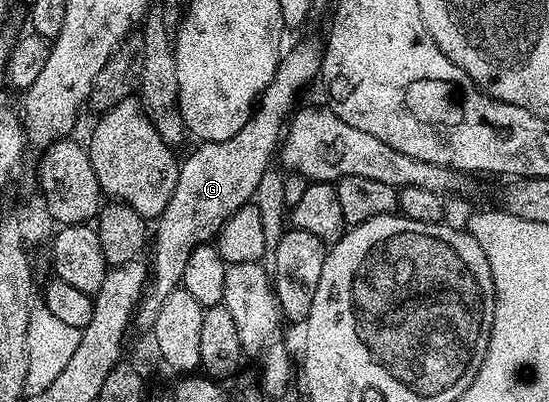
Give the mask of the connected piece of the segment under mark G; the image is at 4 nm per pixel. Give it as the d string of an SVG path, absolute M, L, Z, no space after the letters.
M303 40L291 49L282 53L277 70L265 86L259 97L255 111L225 142L203 142L188 154L179 165L177 186L173 190L168 206L157 218L157 232L153 234L153 262L151 261L151 279L149 291L140 301L136 313L136 325L150 329L154 327L164 299L177 287L180 287L185 274L185 262L189 262L189 254L198 244L214 241L223 224L246 204L252 203L257 182L261 182L261 174L272 163L271 155L276 155L285 136L285 125L289 117L296 111L295 95L310 82L314 76L320 75L323 67L323 49L320 41Z

